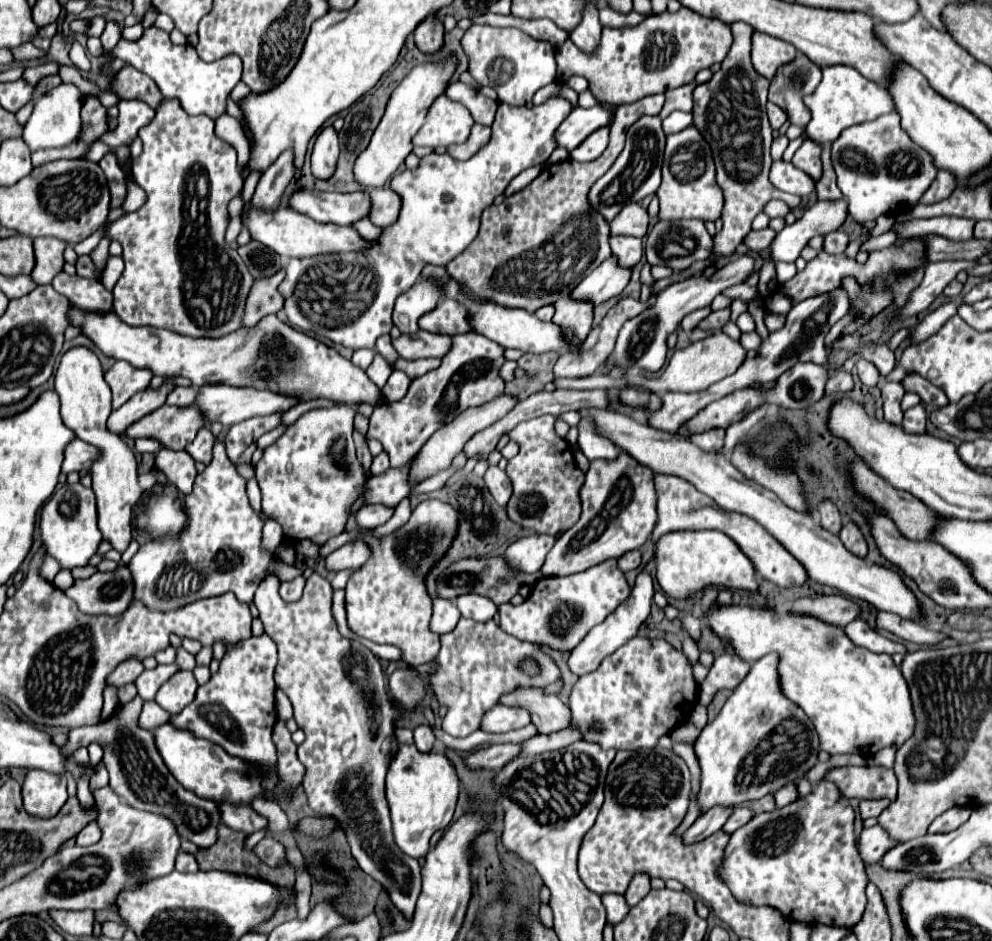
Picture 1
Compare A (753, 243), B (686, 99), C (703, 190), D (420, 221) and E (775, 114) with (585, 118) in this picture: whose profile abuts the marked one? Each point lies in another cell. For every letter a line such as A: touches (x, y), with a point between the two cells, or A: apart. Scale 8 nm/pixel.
A: apart
B: apart
C: apart
D: touches (558, 126)
E: apart

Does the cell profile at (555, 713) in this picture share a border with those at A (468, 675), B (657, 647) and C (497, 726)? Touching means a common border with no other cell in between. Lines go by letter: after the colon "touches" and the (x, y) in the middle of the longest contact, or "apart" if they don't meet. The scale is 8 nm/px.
A: touches (518, 689)
B: touches (571, 714)
C: touches (518, 706)

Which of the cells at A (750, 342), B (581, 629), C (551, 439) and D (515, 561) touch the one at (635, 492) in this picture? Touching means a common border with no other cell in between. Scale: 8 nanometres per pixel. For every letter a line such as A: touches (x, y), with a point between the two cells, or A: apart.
A: apart
B: touches (581, 570)
C: touches (581, 505)
D: touches (546, 556)

